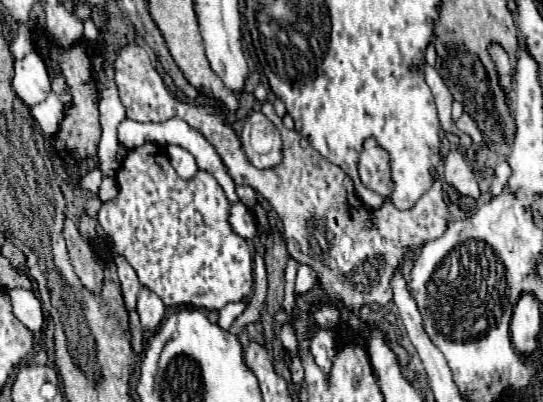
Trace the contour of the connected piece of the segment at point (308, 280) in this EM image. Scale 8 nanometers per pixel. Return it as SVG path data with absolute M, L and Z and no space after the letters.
M301 265L299 269L297 269L297 281L295 281L295 293L305 293L305 291L309 291L311 287L313 287L313 283L315 283L315 273L313 273L313 269L311 267L305 267L305 265Z

